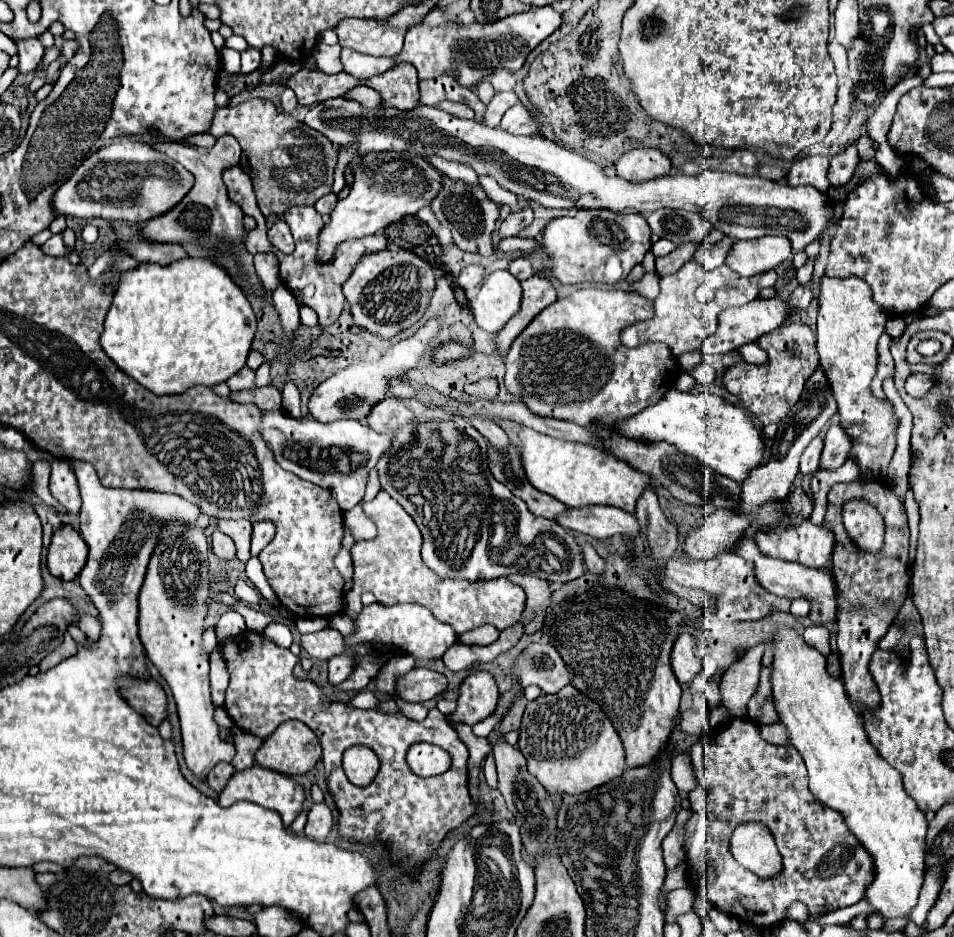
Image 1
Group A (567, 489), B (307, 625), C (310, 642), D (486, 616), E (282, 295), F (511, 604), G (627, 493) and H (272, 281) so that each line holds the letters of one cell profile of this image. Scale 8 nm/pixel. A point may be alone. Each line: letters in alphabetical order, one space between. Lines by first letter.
A G
B
C
D F
E
H

